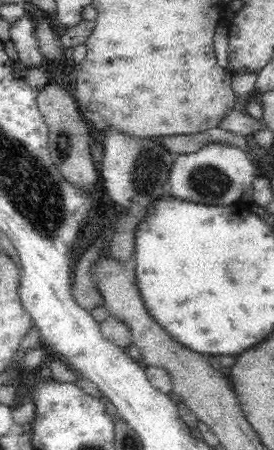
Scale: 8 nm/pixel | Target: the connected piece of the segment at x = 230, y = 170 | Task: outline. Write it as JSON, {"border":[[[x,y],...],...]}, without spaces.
{"border":[[[209,142],[195,152],[179,154],[172,163],[167,185],[174,197],[203,205],[231,206],[244,202],[244,193],[255,180],[252,157],[243,148],[227,142]]]}

